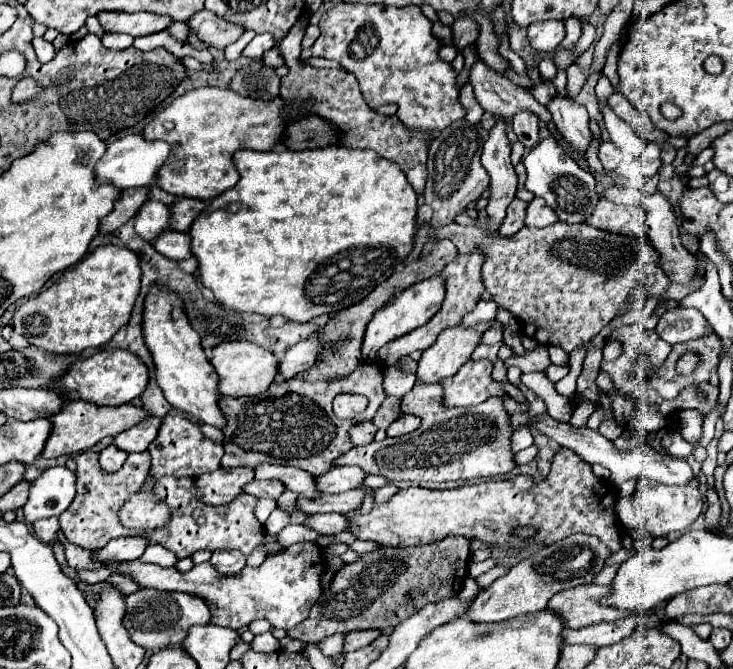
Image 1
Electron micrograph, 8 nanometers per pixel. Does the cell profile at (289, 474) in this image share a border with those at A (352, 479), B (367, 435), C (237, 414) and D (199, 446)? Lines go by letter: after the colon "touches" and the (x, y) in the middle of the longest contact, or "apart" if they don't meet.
A: touches (316, 485)
B: apart
C: touches (287, 465)
D: apart

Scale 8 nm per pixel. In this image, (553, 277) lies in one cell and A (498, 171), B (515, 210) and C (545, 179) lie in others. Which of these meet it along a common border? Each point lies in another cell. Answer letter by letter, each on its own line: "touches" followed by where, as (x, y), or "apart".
A: touches (488, 234)
B: touches (510, 235)
C: touches (569, 222)

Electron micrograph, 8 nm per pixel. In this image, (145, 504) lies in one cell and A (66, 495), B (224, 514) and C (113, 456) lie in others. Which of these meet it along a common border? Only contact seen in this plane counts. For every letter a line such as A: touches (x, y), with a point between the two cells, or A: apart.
A: apart
B: touches (165, 505)
C: apart

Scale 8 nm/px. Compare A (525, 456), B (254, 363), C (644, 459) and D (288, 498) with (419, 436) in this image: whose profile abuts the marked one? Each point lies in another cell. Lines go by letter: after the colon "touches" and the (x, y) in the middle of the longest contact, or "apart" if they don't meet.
A: touches (513, 459)
B: apart
C: touches (510, 423)
D: apart

